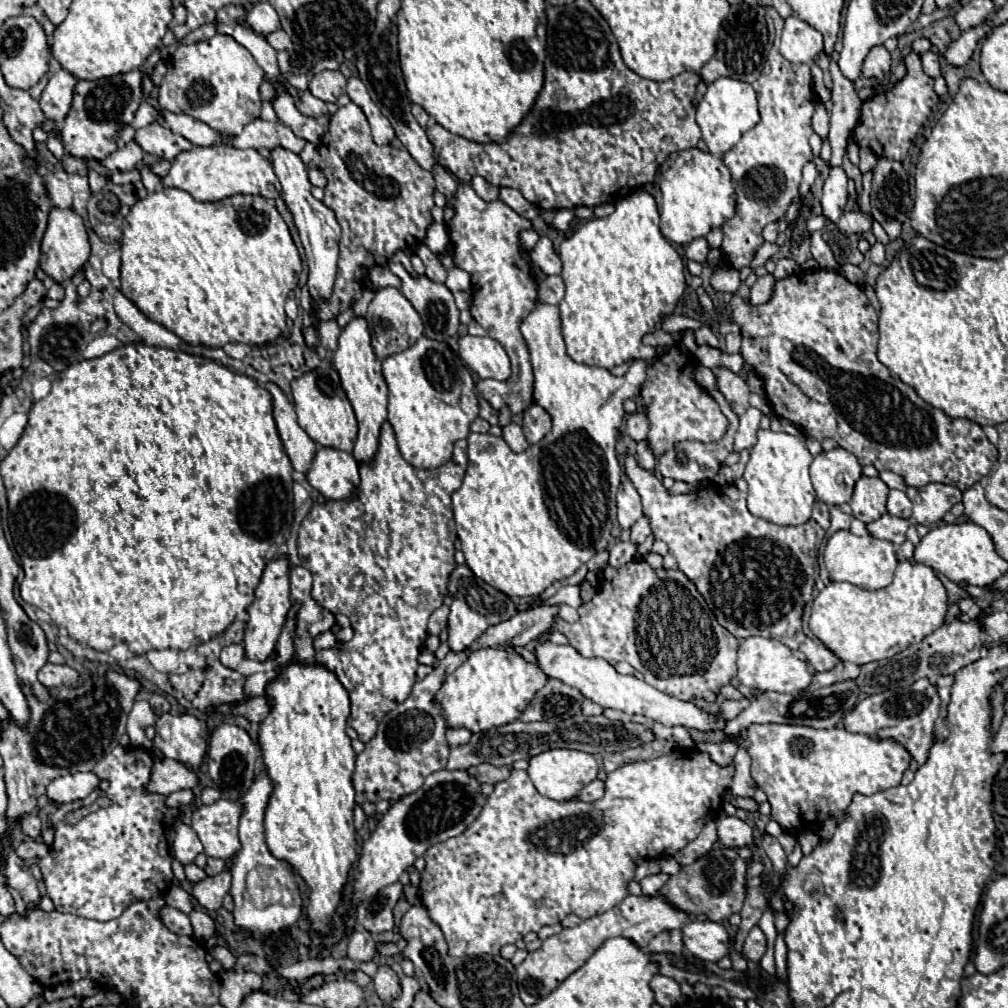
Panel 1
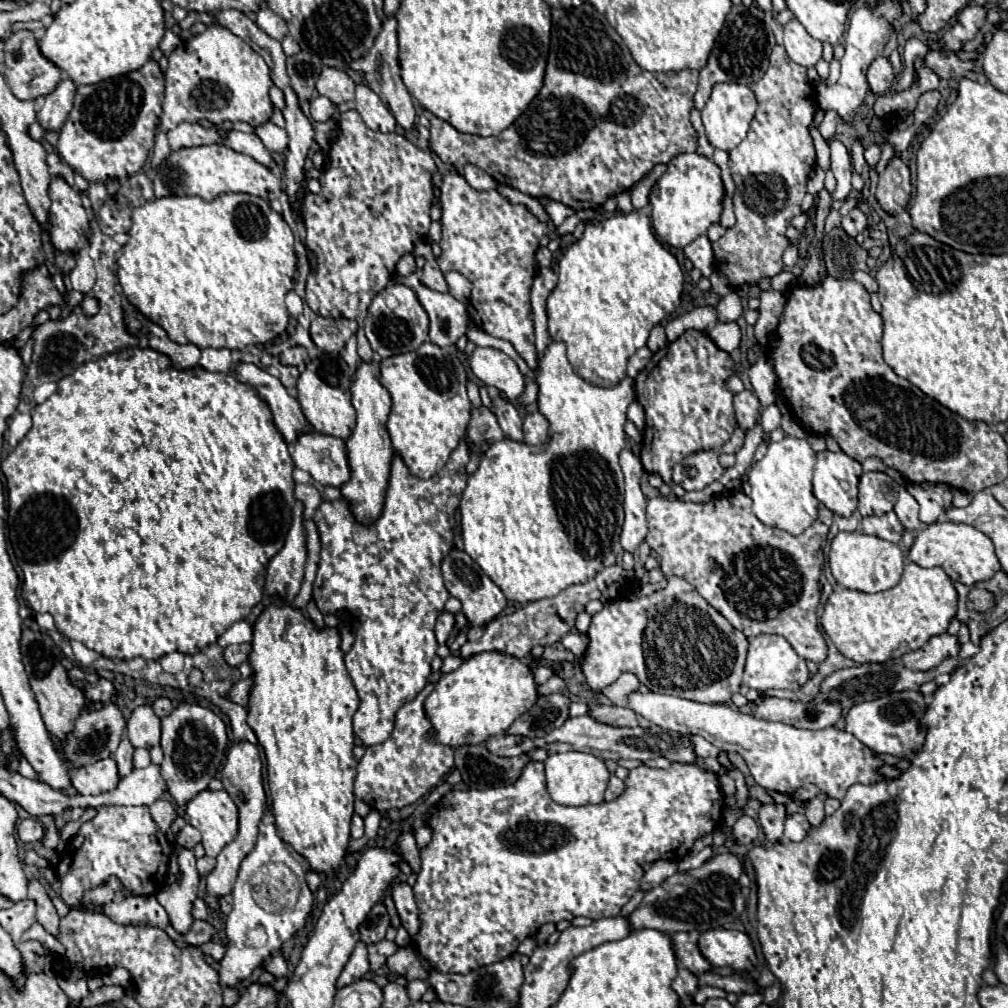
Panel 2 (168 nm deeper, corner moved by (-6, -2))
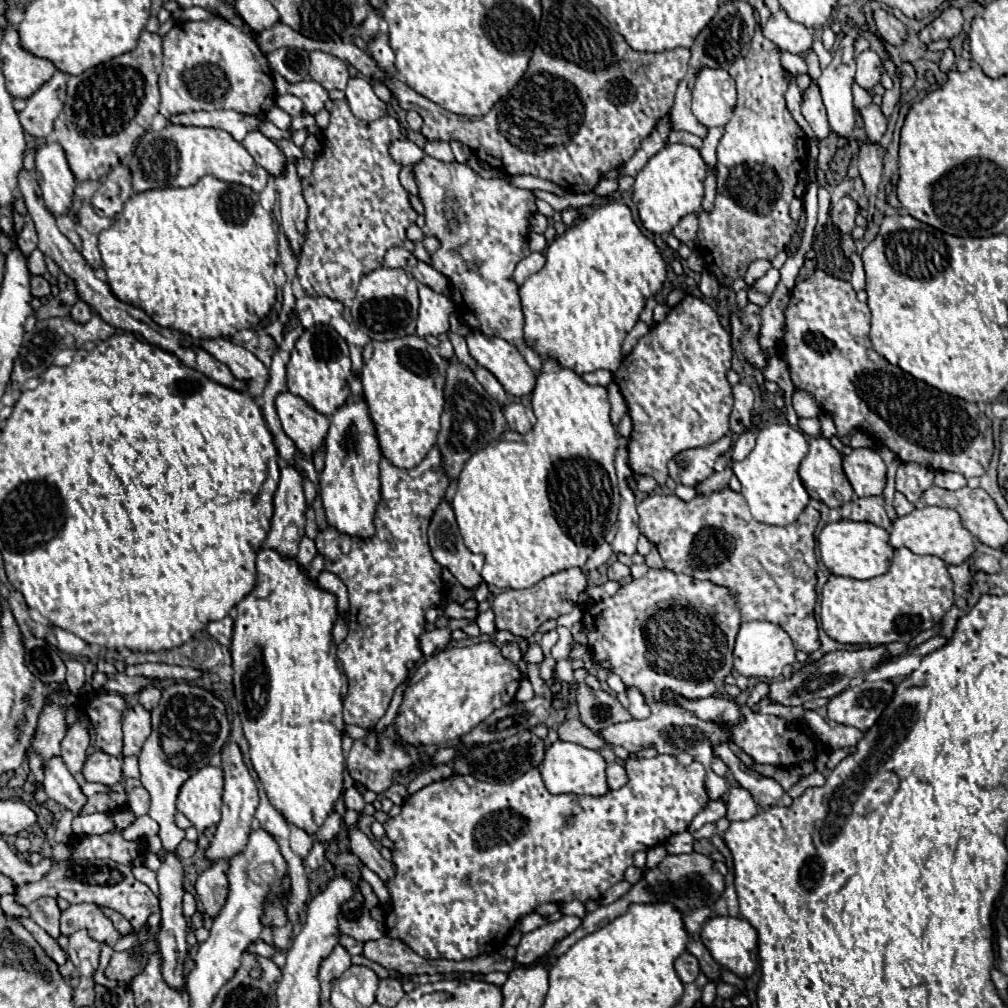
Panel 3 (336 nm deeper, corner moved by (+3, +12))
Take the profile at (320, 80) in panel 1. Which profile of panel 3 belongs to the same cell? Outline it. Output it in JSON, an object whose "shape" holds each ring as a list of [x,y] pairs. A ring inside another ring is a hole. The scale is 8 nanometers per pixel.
{"shape":[[[310,52],[310,76],[326,90],[344,90],[348,82],[348,66],[344,60],[330,56],[326,52]]]}

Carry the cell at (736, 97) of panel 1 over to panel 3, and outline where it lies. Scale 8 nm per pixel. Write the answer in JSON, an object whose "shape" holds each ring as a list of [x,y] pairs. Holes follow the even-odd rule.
{"shape":[[[704,68],[692,92],[692,114],[708,128],[726,126],[736,106],[736,84],[726,70]]]}

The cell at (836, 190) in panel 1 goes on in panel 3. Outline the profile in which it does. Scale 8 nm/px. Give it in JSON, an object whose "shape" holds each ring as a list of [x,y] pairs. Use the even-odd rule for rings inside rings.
{"shape":[[[810,84],[808,96],[802,100],[802,114],[804,114],[806,122],[812,126],[818,140],[826,140],[830,136],[832,130],[828,128],[828,118],[826,118],[826,112],[824,112],[820,90],[814,84]]]}

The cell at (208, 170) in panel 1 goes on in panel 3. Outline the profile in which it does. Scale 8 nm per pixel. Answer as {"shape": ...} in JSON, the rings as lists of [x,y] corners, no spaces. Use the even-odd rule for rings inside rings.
{"shape":[[[168,124],[164,130],[148,130],[136,144],[134,156],[130,160],[132,186],[136,192],[152,188],[176,188],[192,186],[202,176],[212,174],[224,182],[238,182],[250,186],[254,192],[260,192],[268,182],[268,172],[260,168],[248,150],[236,142],[228,132],[218,128],[194,128],[194,126],[176,126]]]}

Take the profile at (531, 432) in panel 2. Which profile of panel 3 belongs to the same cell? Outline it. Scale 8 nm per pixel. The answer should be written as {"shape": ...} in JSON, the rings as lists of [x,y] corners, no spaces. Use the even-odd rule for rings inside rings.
{"shape":[[[520,402],[508,404],[506,410],[504,410],[504,416],[506,416],[506,420],[508,420],[510,430],[514,430],[514,432],[518,432],[518,434],[526,434],[526,432],[534,426],[534,422],[536,422],[532,410],[528,410],[528,408],[526,408],[524,404],[520,404]]]}

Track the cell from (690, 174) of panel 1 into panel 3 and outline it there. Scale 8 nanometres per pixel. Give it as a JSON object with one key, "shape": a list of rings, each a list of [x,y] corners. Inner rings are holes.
{"shape":[[[668,144],[664,150],[654,154],[638,172],[632,196],[644,228],[652,234],[668,234],[686,214],[700,212],[700,204],[704,198],[704,178],[706,164],[700,152],[692,146]]]}

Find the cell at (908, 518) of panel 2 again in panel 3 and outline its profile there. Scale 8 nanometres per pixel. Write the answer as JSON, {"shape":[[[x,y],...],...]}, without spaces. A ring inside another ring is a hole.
{"shape":[[[896,492],[896,496],[894,496],[894,510],[896,510],[898,516],[906,516],[906,514],[910,514],[914,510],[914,504],[910,504],[902,492]]]}

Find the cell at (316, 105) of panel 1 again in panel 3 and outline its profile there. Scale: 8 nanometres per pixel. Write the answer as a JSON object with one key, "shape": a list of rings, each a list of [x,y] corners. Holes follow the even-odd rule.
{"shape":[[[304,80],[304,82],[292,84],[290,94],[298,96],[304,102],[304,108],[308,110],[308,114],[316,114],[318,110],[322,110],[328,100],[328,92],[314,80]]]}

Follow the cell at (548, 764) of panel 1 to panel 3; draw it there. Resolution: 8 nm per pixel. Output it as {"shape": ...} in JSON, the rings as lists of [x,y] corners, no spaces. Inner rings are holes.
{"shape":[[[556,740],[546,748],[544,760],[540,764],[540,772],[544,778],[546,788],[552,794],[590,794],[590,796],[602,796],[608,792],[608,784],[606,784],[606,774],[604,774],[606,762],[600,756],[598,750],[588,750],[580,744],[572,744],[572,742],[564,742],[564,740]]]}

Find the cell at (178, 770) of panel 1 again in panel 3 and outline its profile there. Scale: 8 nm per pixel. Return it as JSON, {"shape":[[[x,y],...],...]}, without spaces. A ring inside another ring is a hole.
{"shape":[[[84,782],[84,784],[80,784],[80,790],[82,790],[86,796],[92,796],[92,794],[96,794],[96,792],[104,792],[104,794],[112,792],[110,786],[104,786],[104,784],[98,784],[98,782]]]}

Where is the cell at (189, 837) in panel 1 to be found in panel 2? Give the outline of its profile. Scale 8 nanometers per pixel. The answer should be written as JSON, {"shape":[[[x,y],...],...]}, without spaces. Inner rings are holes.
{"shape":[[[187,824],[184,828],[182,828],[181,834],[177,836],[177,842],[181,842],[181,846],[191,849],[201,843],[201,839],[199,831],[190,824]]]}

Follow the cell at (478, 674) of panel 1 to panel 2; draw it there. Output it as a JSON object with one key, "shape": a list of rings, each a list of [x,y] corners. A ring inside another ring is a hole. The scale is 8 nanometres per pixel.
{"shape":[[[481,652],[463,662],[457,670],[443,674],[433,692],[425,698],[425,714],[431,720],[431,732],[439,744],[459,748],[481,744],[489,736],[503,734],[513,720],[525,714],[537,702],[537,684],[533,670],[517,658],[501,652]]]}

